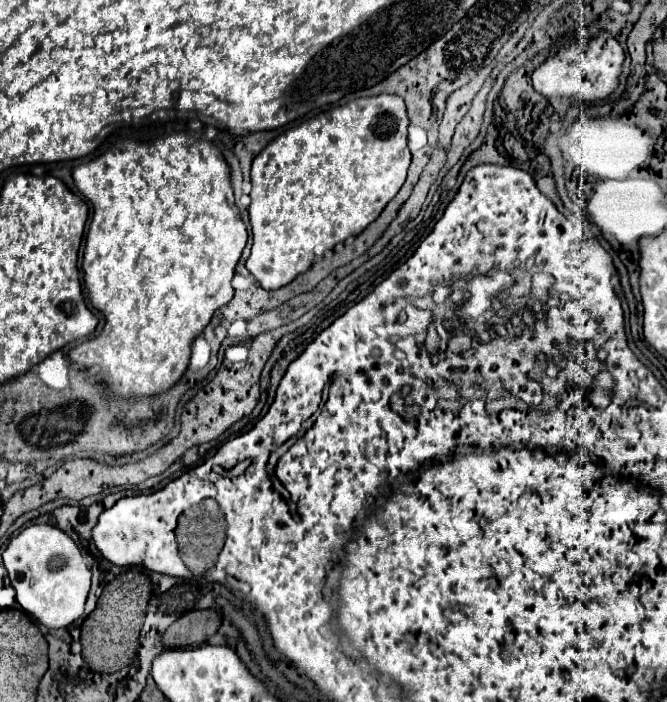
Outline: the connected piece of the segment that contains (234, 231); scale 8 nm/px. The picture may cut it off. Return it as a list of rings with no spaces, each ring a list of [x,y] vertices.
[[[176,132],[176,134],[170,134],[170,136],[162,136],[154,142],[122,140],[122,142],[114,144],[108,152],[96,156],[90,162],[80,164],[78,168],[74,168],[72,178],[74,178],[74,184],[76,184],[78,192],[82,196],[86,196],[92,202],[92,208],[94,208],[92,222],[90,222],[88,236],[86,236],[82,270],[84,270],[84,284],[86,284],[86,290],[88,290],[88,298],[90,298],[92,306],[104,314],[106,324],[104,324],[102,332],[92,342],[82,342],[82,344],[74,346],[68,354],[68,358],[70,358],[72,364],[76,364],[82,370],[90,370],[98,364],[100,382],[108,388],[108,392],[112,392],[114,396],[118,396],[124,402],[160,396],[166,390],[170,390],[182,378],[182,374],[186,372],[194,338],[198,338],[204,332],[204,328],[210,324],[212,314],[218,308],[222,308],[224,304],[228,304],[234,296],[234,288],[232,288],[230,282],[232,282],[232,276],[234,276],[234,268],[236,268],[236,264],[242,256],[244,246],[246,246],[248,232],[246,232],[246,226],[244,226],[244,222],[238,214],[238,208],[234,204],[234,192],[232,192],[232,184],[230,184],[228,164],[224,160],[224,156],[220,154],[220,150],[212,142],[202,140],[194,132]]]

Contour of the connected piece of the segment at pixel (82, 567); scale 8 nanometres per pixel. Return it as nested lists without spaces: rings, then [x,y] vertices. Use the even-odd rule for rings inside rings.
[[[48,524],[24,528],[10,540],[2,560],[12,588],[16,590],[18,604],[46,628],[66,628],[84,614],[92,574],[76,542],[60,528]]]

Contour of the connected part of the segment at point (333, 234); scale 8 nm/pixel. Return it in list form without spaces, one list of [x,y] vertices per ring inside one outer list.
[[[378,94],[370,98],[356,98],[344,106],[332,108],[328,120],[304,122],[274,138],[252,162],[250,180],[250,226],[252,226],[252,254],[246,268],[264,290],[278,290],[290,284],[298,274],[304,274],[316,258],[348,236],[358,236],[370,222],[374,222],[384,206],[398,194],[406,180],[410,166],[406,104],[398,96]]]

